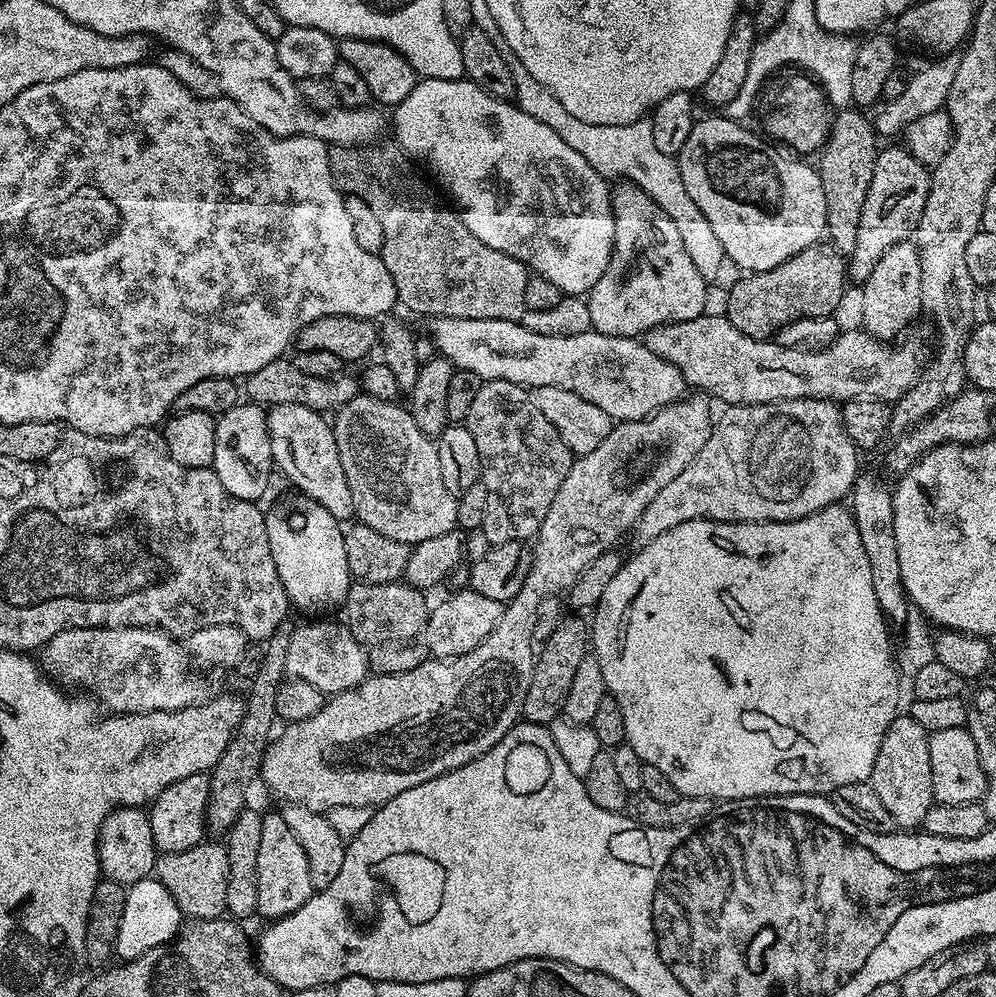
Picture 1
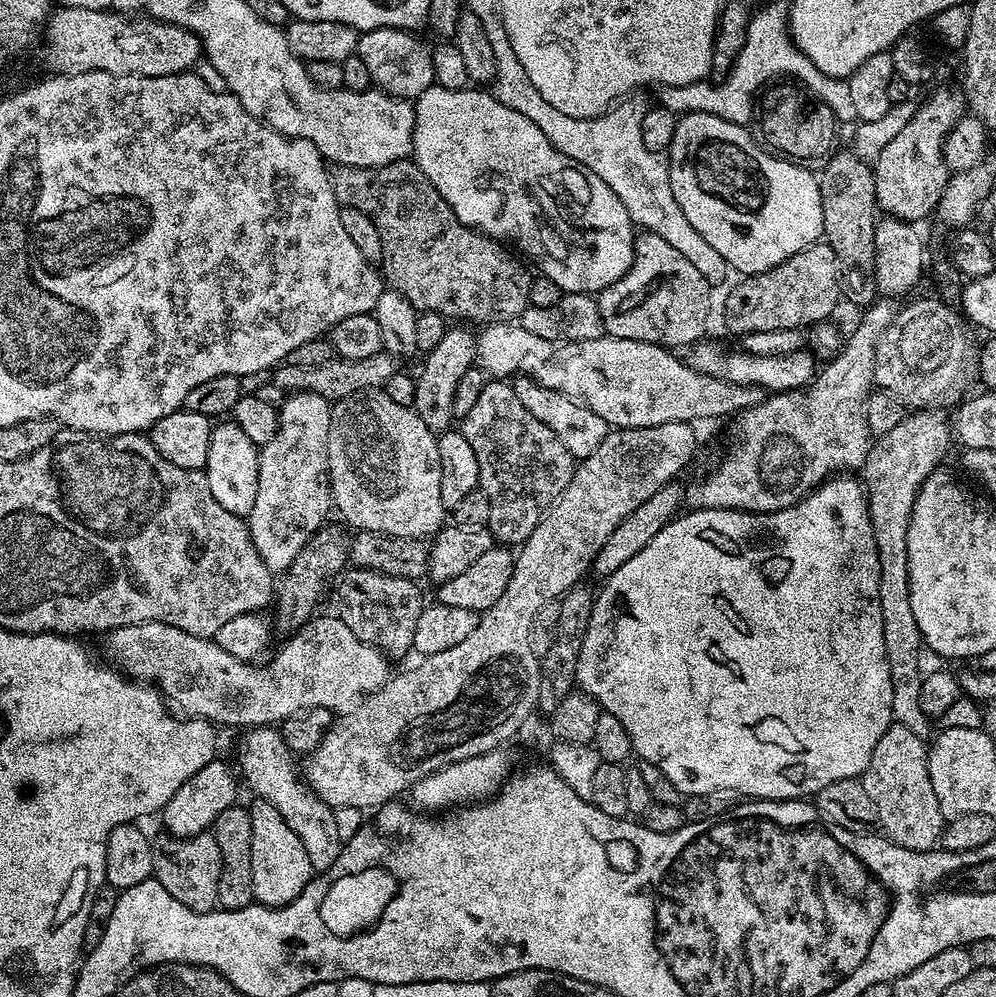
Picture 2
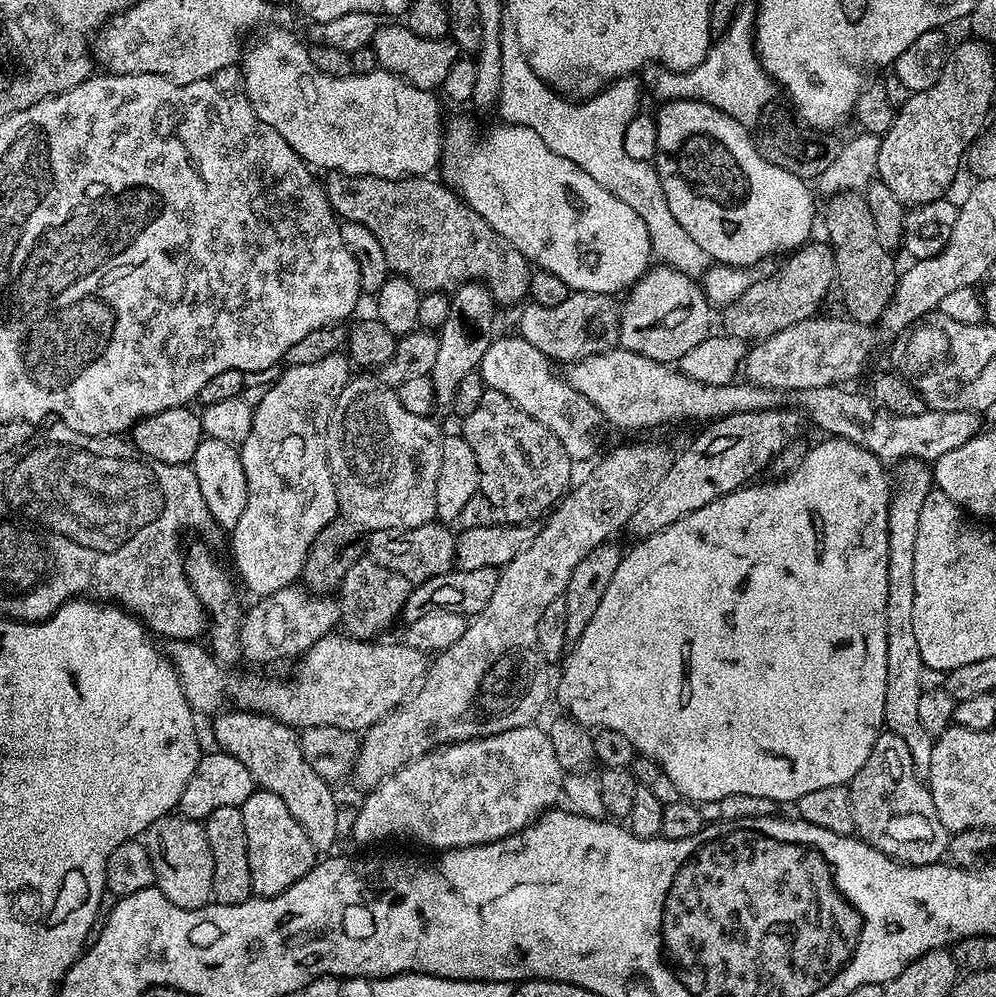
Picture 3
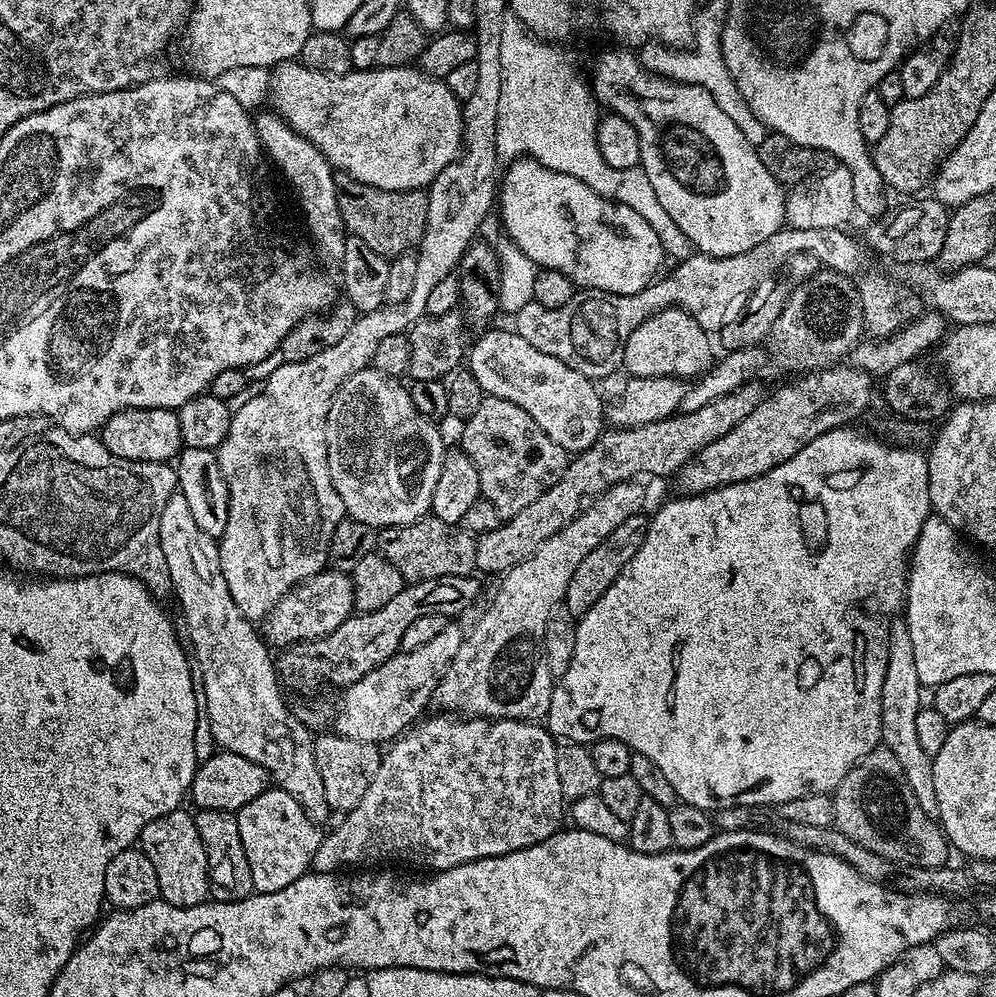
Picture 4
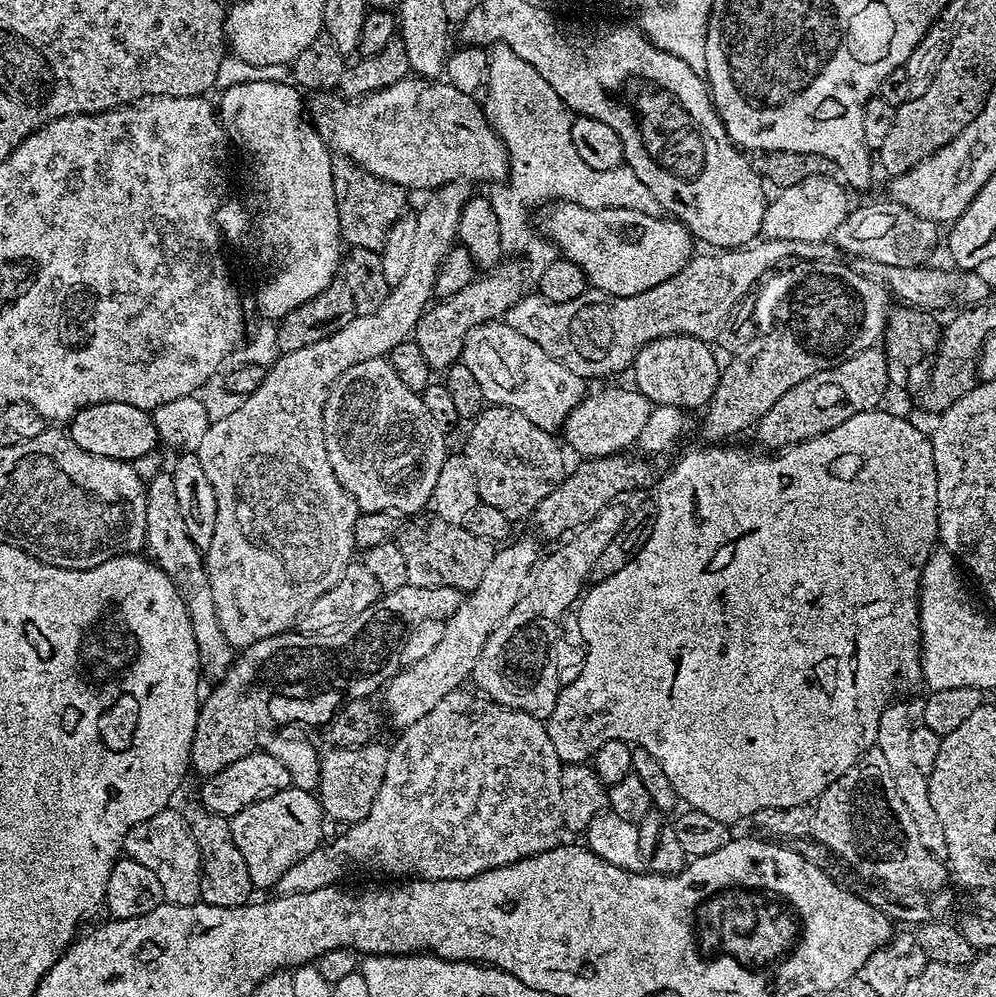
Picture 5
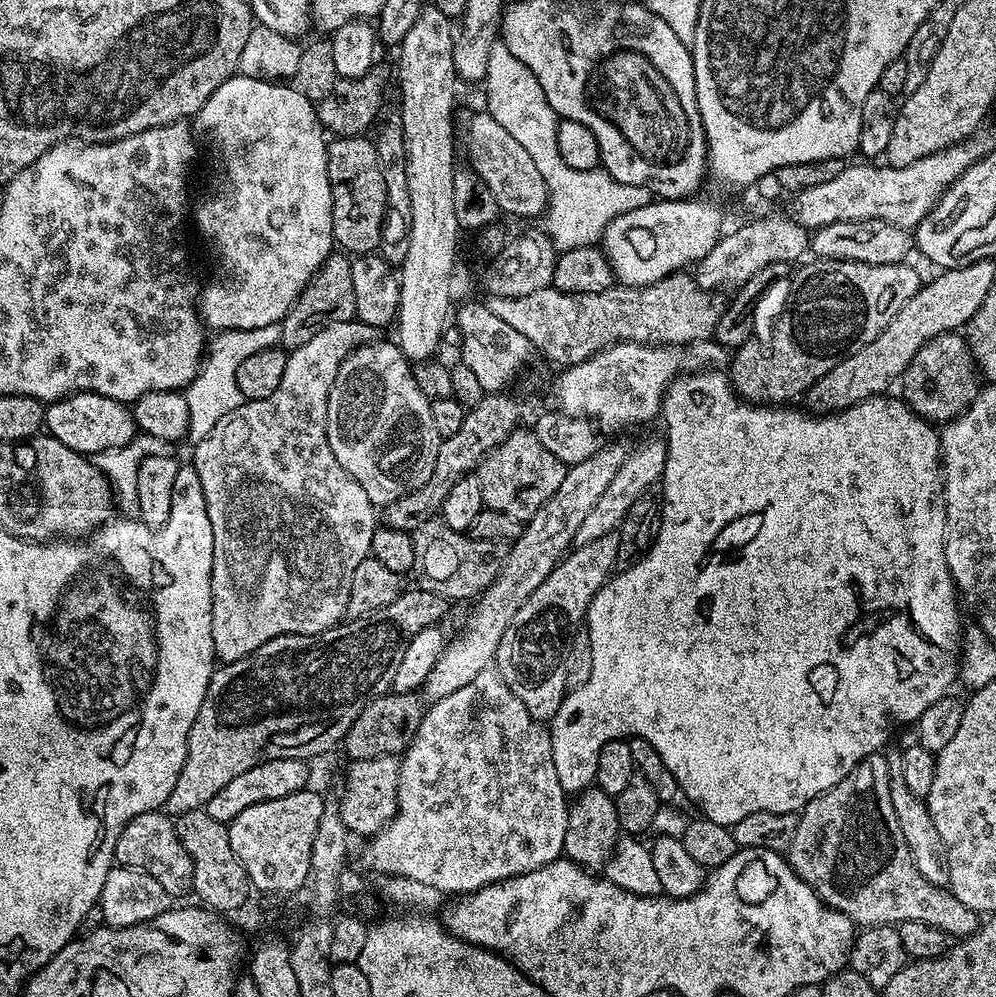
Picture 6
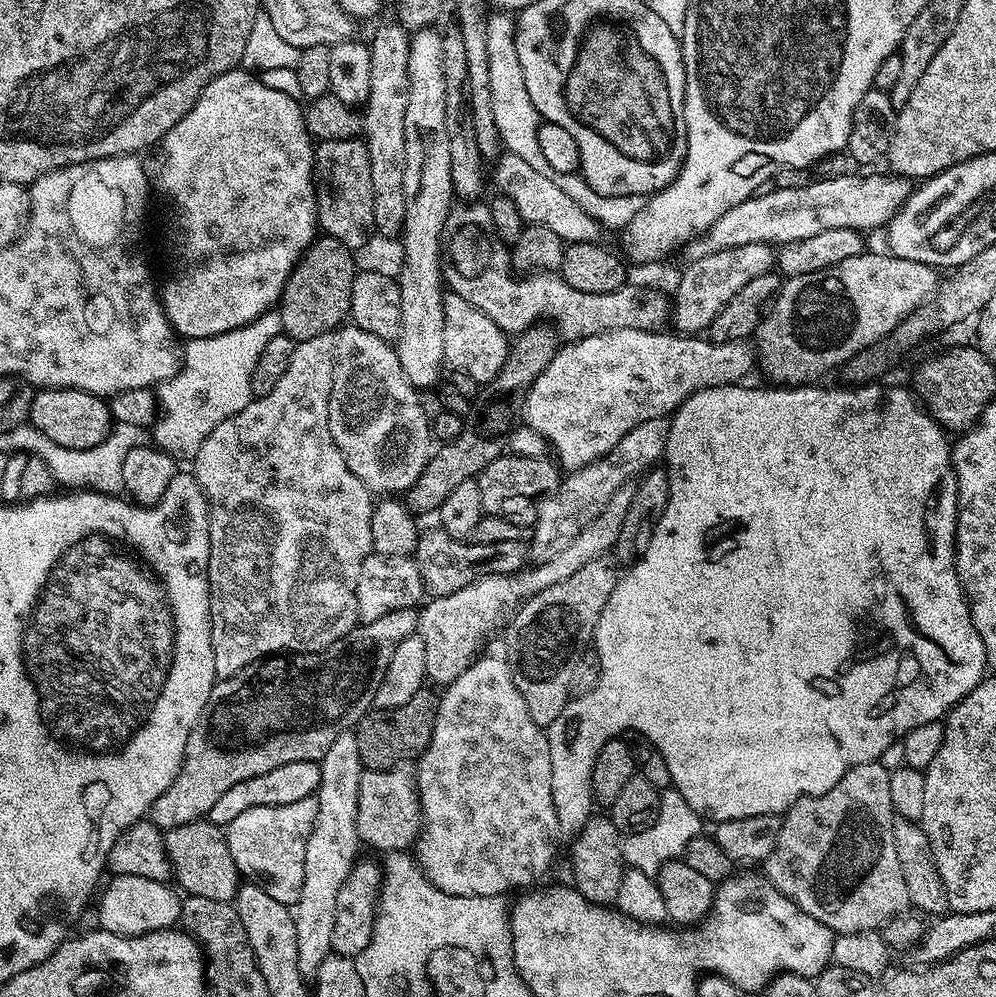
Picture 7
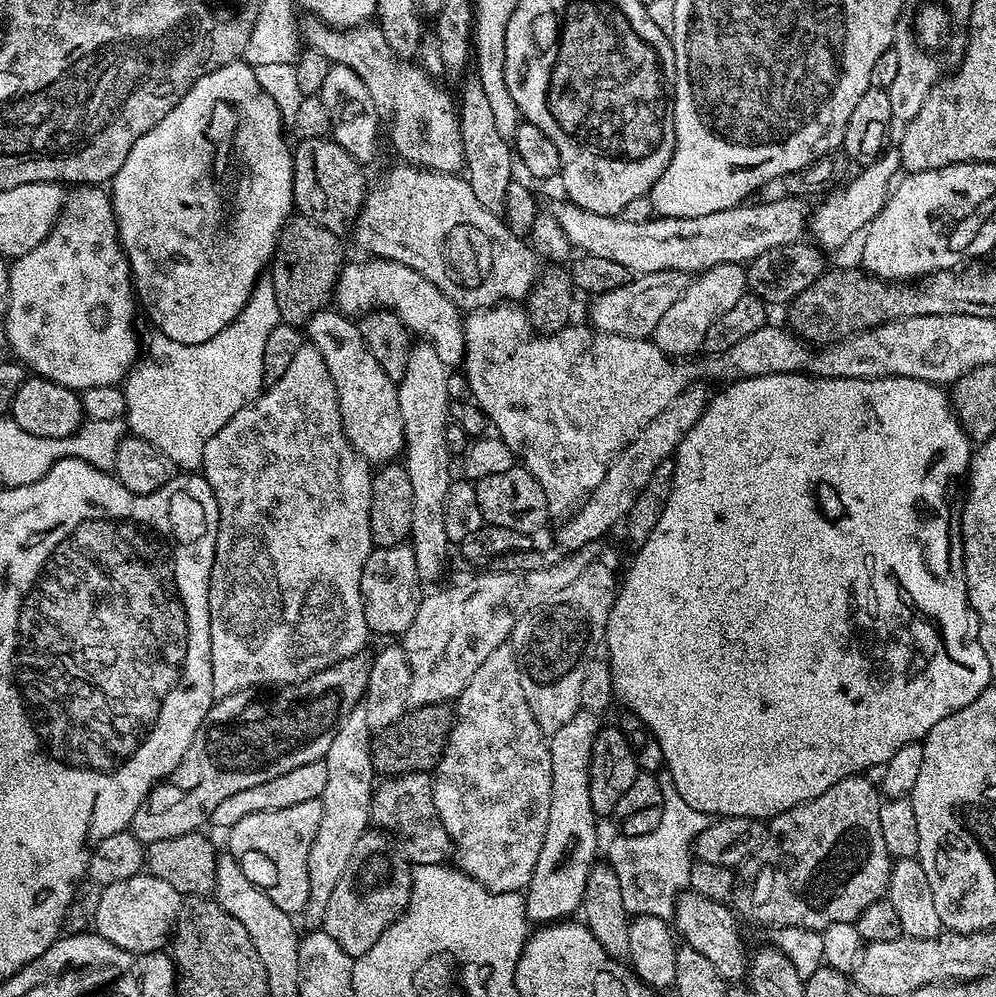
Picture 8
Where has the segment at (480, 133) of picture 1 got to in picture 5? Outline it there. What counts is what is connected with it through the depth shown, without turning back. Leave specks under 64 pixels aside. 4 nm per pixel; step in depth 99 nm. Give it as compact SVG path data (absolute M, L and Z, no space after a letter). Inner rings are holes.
M569 200L553 203L549 208L552 208L548 212L546 229L549 241L556 245L563 259L574 262L584 271L591 287L597 292L615 296L642 294L642 290L650 290L650 286L658 286L666 282L666 278L674 278L674 274L685 268L694 255L692 233L675 218L651 216L625 208L587 208Z

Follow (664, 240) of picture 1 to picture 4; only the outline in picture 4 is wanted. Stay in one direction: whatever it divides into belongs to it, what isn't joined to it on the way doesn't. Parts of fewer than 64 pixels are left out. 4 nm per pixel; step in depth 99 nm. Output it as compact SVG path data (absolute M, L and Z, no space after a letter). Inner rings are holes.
M667 308L646 318L646 322L642 322L642 326L638 326L638 330L634 330L630 338L626 338L622 368L623 371L628 371L627 375L632 378L637 376L675 376L677 378L692 376L690 378L696 378L707 372L713 363L712 344L714 348L713 337L705 332L702 326L698 326L698 322L689 312L683 312L681 308Z

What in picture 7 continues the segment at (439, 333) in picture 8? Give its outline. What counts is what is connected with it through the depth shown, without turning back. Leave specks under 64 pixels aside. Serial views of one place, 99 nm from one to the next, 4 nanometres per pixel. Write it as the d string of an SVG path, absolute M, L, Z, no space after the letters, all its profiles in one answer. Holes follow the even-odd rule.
M452 291L444 294L444 363L449 369L470 374L477 385L487 385L502 370L510 343L509 337L482 310L478 310L466 298Z

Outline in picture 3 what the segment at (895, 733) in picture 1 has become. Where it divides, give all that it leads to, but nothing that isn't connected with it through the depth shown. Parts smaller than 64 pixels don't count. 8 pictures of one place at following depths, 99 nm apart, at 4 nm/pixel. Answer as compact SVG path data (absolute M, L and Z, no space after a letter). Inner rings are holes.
M880 733L866 766L854 774L848 793L859 839L905 864L934 864L945 859L950 834L942 826L927 783L916 773L910 750L898 734Z

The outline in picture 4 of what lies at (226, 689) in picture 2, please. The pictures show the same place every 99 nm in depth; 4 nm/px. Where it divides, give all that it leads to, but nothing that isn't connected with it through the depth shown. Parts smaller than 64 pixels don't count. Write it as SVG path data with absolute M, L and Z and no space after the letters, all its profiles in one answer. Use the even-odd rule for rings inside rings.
M456 622L445 623L442 634L430 638L426 646L409 652L399 651L358 682L347 685L343 689L344 709L334 716L335 731L346 738L377 746L387 745L407 732L425 715L424 707L433 703L436 688L452 665L465 635L465 629L460 629Z

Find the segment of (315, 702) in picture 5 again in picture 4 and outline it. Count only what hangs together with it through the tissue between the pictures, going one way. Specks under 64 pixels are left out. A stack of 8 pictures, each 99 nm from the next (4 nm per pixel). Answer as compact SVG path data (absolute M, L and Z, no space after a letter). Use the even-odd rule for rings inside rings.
M450 575L433 580L423 580L417 584L408 584L386 606L369 612L356 612L348 617L338 630L326 634L317 640L307 640L301 644L292 644L283 649L278 656L278 664L288 676L297 672L300 676L321 676L332 684L347 686L358 682L370 670L382 666L391 656L400 651L402 634L406 634L414 618L426 614L438 614L445 618L456 618L480 596L480 584L473 575Z

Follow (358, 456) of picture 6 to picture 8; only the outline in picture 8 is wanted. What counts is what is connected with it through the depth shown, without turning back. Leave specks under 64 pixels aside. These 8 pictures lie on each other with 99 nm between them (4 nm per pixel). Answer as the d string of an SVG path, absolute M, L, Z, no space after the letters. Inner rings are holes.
M321 310L311 316L306 325L307 343L314 345L318 354L326 362L326 370L330 370L332 381L336 387L338 398L338 410L342 414L342 426L348 441L354 446L354 450L363 460L372 466L383 466L393 463L404 450L404 423L402 422L402 410L398 406L397 383L378 366L374 354L364 341L364 335L360 333L360 325L355 319L349 318L339 310Z

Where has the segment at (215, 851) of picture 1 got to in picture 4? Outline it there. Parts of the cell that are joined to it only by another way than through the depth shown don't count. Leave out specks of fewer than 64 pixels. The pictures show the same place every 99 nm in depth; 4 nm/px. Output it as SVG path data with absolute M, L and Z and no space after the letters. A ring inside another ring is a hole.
M177 810L162 814L162 818L154 818L154 822L142 830L138 841L140 851L150 858L150 863L158 873L160 899L179 908L198 906L209 899L206 846L202 846L195 815L191 811L184 811Z

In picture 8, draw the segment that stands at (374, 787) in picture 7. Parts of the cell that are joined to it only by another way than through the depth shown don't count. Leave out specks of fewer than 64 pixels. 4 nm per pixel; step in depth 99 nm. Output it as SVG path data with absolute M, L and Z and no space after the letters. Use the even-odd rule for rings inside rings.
M427 771L402 773L381 779L372 794L371 823L393 837L401 836L400 844L398 840L399 851L413 865L443 864L449 859L450 841L446 826L442 826L434 806L432 776Z

